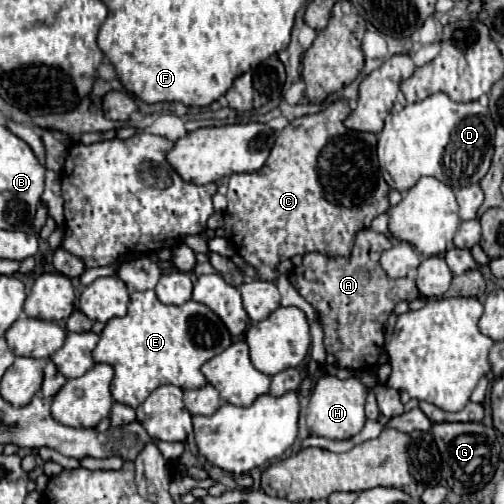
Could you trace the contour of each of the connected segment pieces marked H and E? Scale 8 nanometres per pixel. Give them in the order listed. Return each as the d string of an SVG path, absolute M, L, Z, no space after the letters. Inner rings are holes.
M323 375L321 379L317 379L309 397L309 407L307 407L309 431L317 437L327 437L327 439L349 439L357 435L365 425L365 411L363 411L365 397L367 397L367 387L357 377L339 379Z
M135 291L129 297L129 307L125 317L113 317L105 323L105 329L99 335L99 343L93 349L93 361L95 363L107 363L115 369L115 377L111 381L111 395L115 401L125 403L129 407L137 407L147 399L155 387L163 383L177 385L181 389L199 389L207 385L207 379L199 371L205 361L211 357L223 353L231 345L231 335L227 327L223 327L223 321L203 303L187 301L183 305L165 305L157 299L155 291Z

